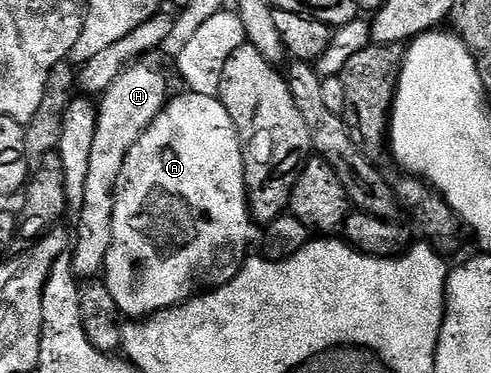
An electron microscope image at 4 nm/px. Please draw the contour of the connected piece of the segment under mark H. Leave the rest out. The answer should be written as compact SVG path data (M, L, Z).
M140 59L128 65L99 98L98 131L94 131L94 148L90 151L86 199L82 199L82 211L77 220L80 222L76 225L76 233L74 229L74 250L70 255L72 271L77 278L96 279L101 276L114 235L114 195L122 163L126 163L130 147L138 143L138 139L169 100L167 75L158 66L151 65L148 59Z

